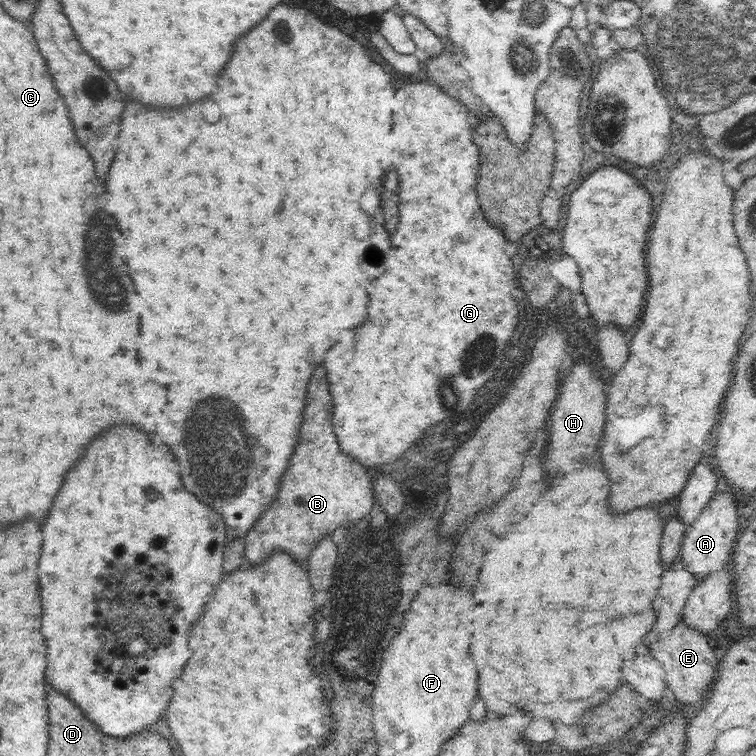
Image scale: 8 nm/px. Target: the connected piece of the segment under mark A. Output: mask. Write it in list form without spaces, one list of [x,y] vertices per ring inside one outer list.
[[[734,490],[715,492],[702,509],[697,521],[686,526],[681,546],[684,567],[695,576],[696,581],[710,576],[712,571],[720,571],[729,567],[731,551],[738,537],[738,530],[739,508],[734,499]]]

